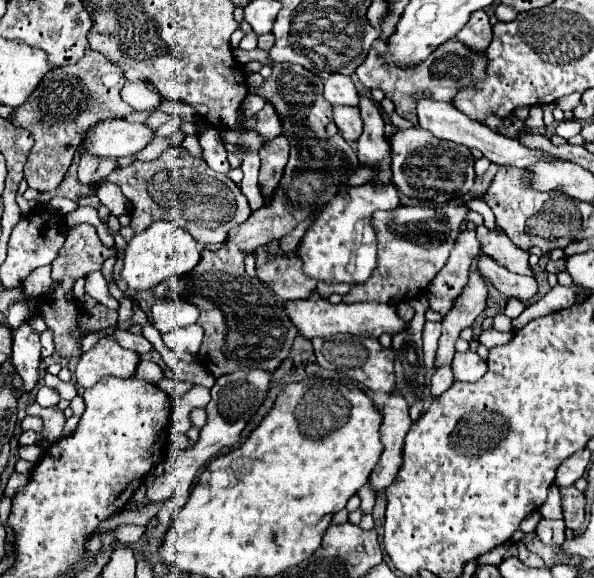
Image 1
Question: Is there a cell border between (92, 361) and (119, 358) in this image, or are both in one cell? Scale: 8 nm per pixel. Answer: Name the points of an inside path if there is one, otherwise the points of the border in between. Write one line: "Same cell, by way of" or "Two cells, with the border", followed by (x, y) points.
Same cell, by way of (118, 361)

